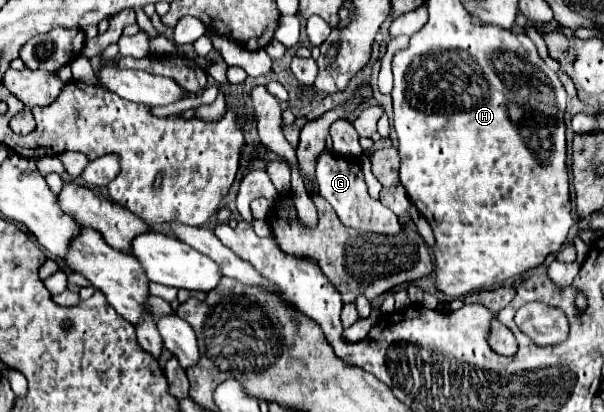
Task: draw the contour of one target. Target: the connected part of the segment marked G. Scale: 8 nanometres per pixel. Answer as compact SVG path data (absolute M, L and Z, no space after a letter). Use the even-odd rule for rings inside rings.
M323 152L315 164L315 174L317 174L317 188L319 188L319 196L323 196L333 210L337 212L339 220L345 226L351 226L355 230L367 230L367 232L377 232L377 234L397 234L401 230L401 224L397 220L397 216L385 208L379 200L373 200L367 194L367 184L363 180L363 172L361 166L357 162L351 162L343 156L337 154L329 154Z

